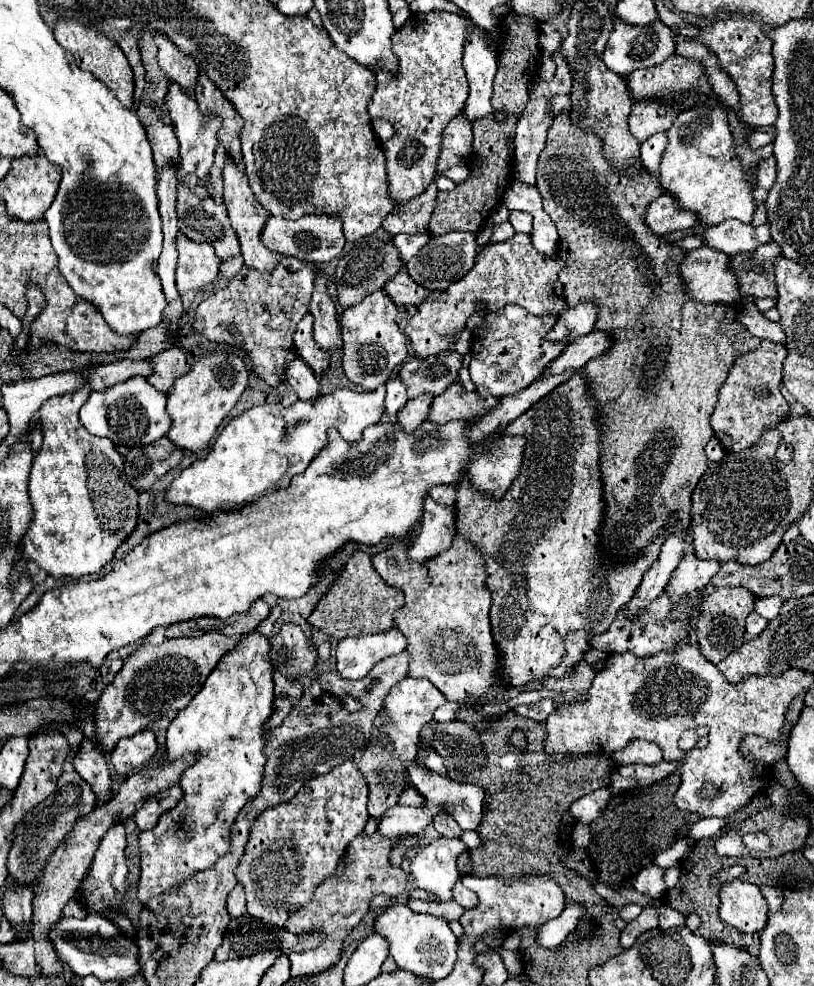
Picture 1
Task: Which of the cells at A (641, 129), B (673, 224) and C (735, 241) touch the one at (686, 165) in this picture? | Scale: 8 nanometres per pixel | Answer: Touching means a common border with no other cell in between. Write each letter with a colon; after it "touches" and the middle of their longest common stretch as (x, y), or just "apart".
A: touches (673, 121)
B: touches (679, 206)
C: touches (731, 218)

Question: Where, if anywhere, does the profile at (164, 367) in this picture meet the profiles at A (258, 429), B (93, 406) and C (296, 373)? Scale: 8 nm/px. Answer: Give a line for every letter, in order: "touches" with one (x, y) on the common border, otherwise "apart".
A: apart
B: touches (154, 386)
C: apart

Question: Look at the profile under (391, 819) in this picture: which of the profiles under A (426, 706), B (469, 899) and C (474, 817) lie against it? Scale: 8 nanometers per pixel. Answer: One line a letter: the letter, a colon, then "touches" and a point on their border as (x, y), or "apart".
A: touches (386, 810)
B: apart
C: touches (435, 806)

